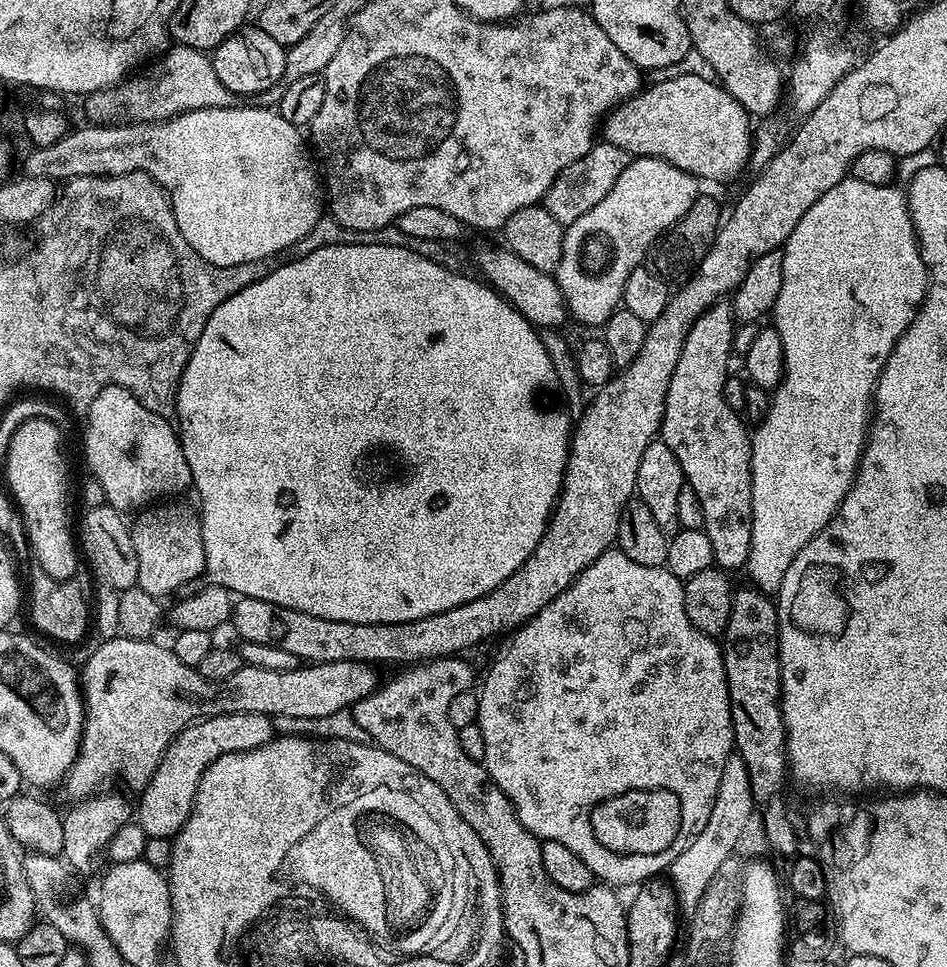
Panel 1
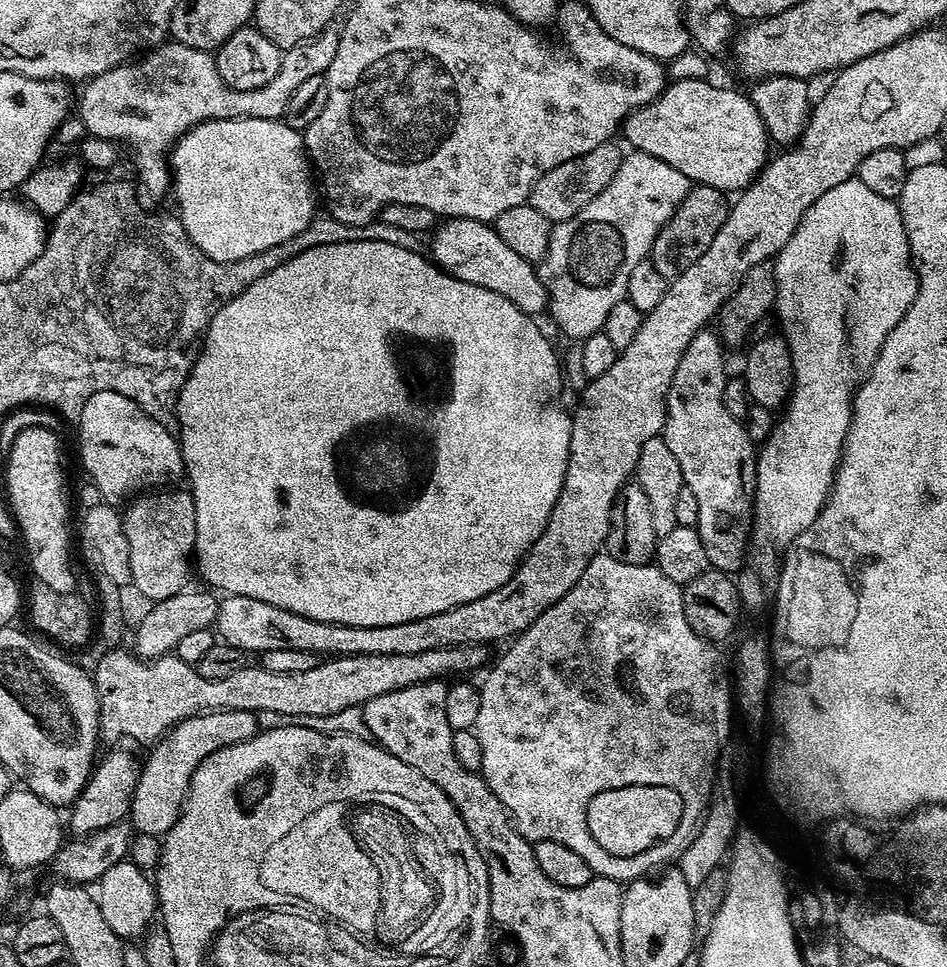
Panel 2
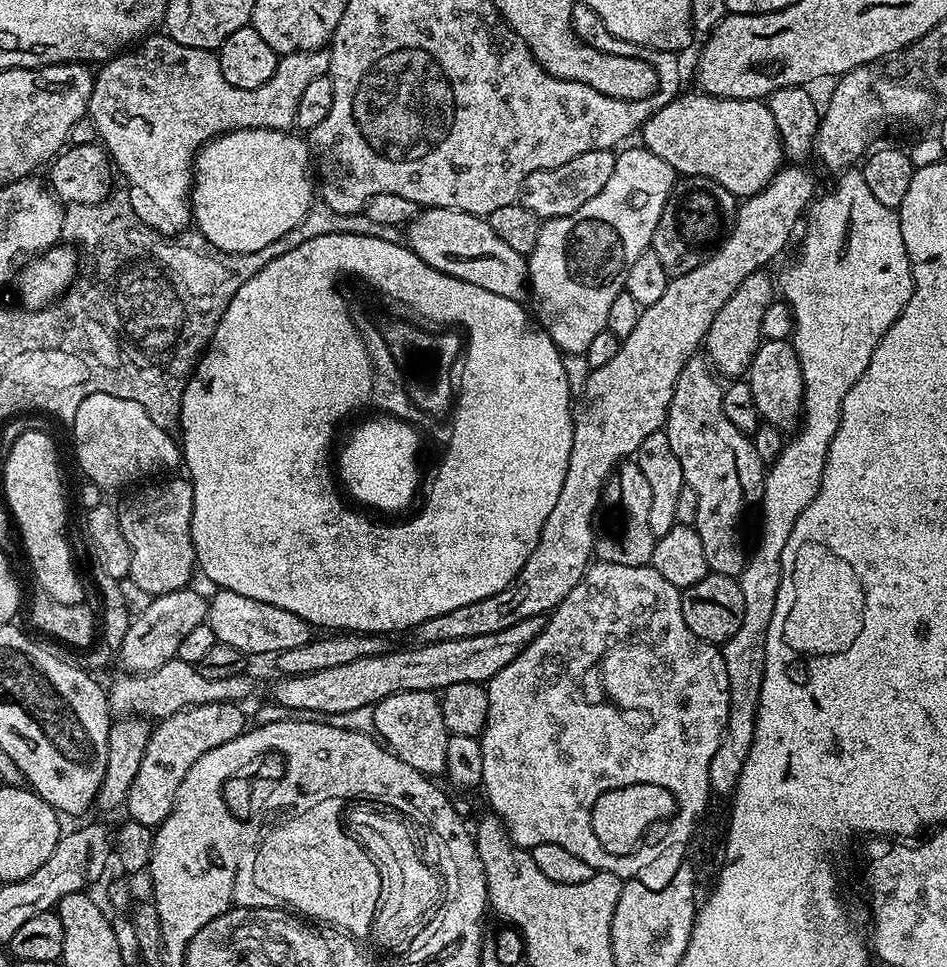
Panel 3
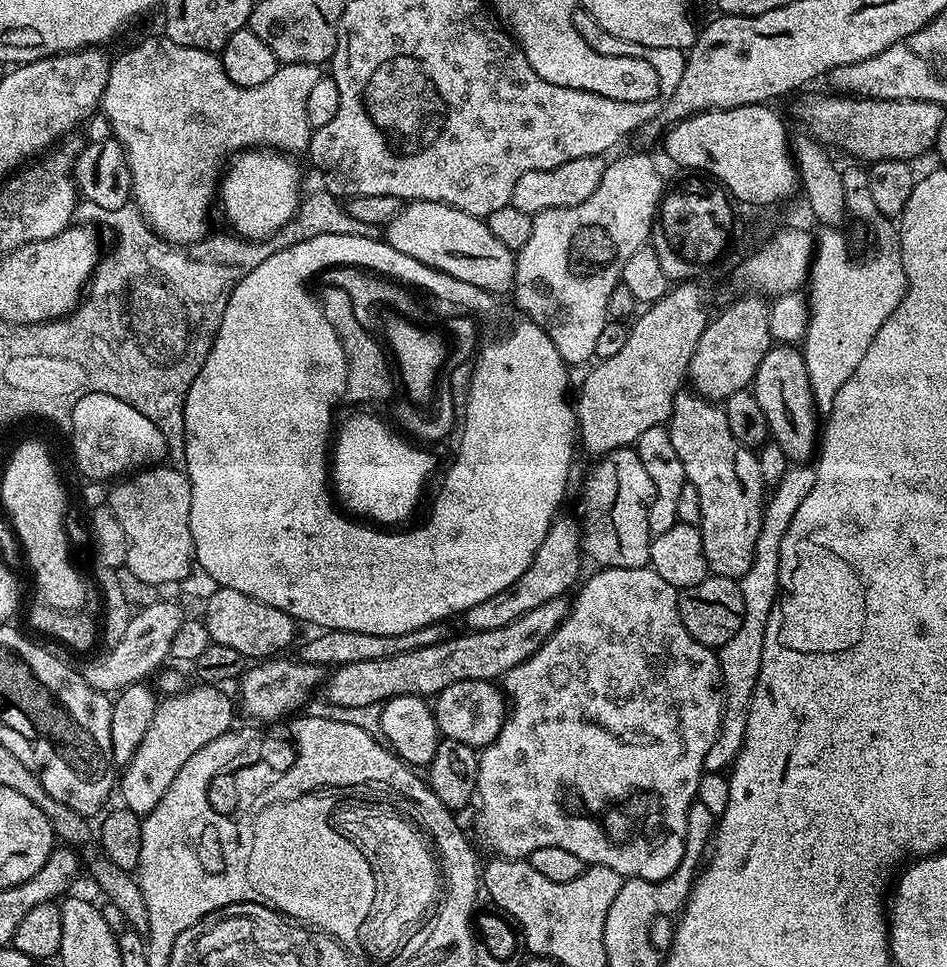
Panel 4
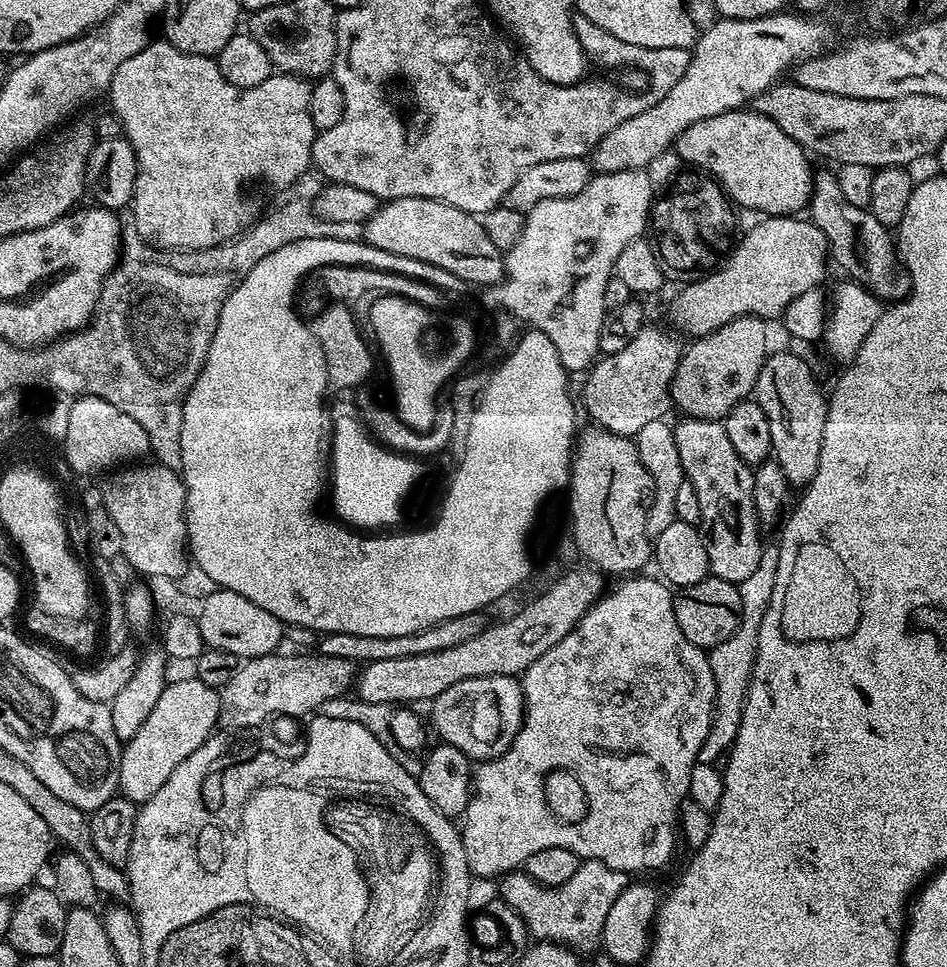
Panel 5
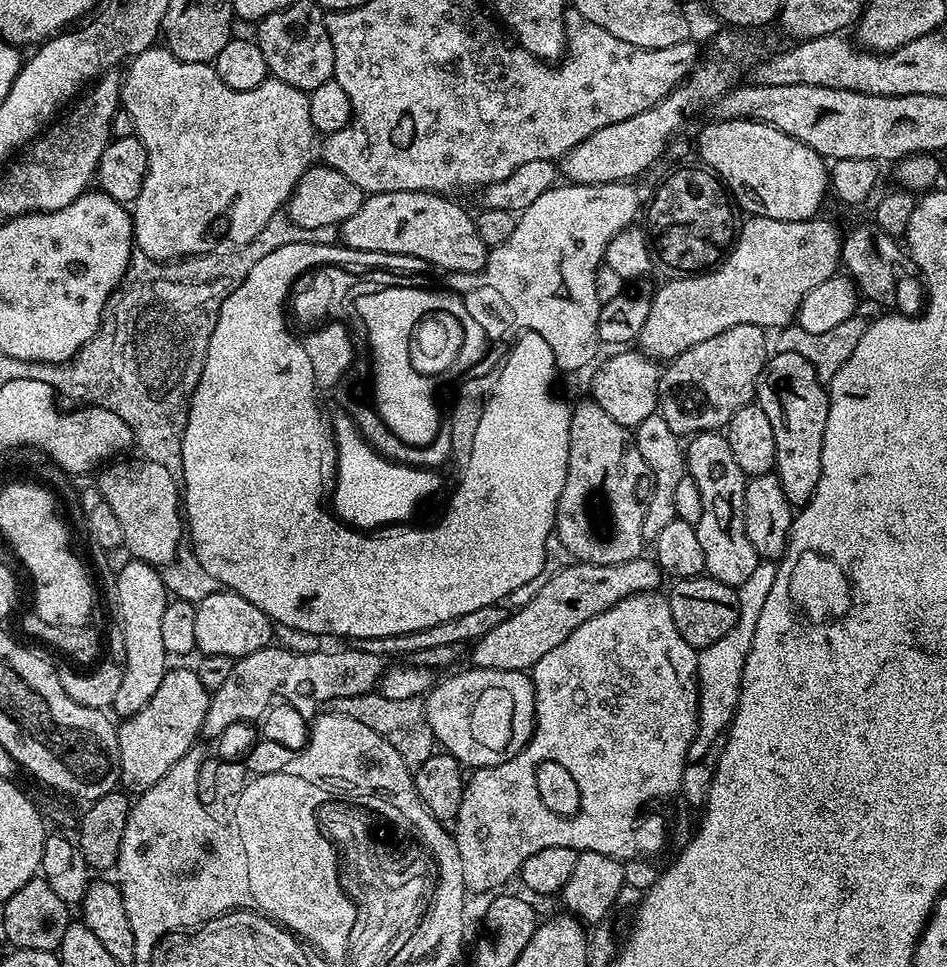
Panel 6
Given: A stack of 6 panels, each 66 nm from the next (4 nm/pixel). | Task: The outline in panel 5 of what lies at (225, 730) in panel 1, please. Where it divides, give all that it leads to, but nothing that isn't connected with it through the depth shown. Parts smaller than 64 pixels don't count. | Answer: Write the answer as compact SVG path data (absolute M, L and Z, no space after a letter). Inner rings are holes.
M195 678L165 683L162 694L150 710L150 718L142 722L142 730L123 745L120 754L119 795L139 806L145 804L174 774L174 766L190 758L206 738L217 731L220 722L220 692Z

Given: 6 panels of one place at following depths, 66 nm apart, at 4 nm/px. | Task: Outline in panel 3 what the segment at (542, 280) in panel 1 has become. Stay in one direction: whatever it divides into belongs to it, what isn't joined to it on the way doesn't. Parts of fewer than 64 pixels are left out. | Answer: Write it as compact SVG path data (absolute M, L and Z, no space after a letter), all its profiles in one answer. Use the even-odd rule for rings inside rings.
M425 208L407 225L406 244L422 262L442 274L462 278L462 282L482 286L482 290L502 294L502 298L523 301L529 295L526 257L506 246L506 242L490 230L485 217L449 208Z

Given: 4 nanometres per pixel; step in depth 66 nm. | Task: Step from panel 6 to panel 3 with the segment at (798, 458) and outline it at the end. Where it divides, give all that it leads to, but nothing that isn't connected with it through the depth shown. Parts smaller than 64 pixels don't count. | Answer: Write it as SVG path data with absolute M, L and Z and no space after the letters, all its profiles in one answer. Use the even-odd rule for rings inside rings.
M791 339L764 340L760 349L754 354L746 379L750 391L754 394L754 402L758 406L761 417L767 423L781 430L799 428L804 414L804 383L802 366L798 362L798 354L794 350Z

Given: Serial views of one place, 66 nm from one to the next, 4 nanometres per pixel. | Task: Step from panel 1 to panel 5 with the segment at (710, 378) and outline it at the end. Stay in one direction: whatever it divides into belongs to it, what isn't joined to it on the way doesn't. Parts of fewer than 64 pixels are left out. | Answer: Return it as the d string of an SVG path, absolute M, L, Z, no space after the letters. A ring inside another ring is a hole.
M693 416L675 425L678 458L682 458L684 475L698 493L702 518L698 525L710 558L710 573L739 586L758 567L765 545L760 544L762 526L754 510L753 465L742 462L719 420Z

